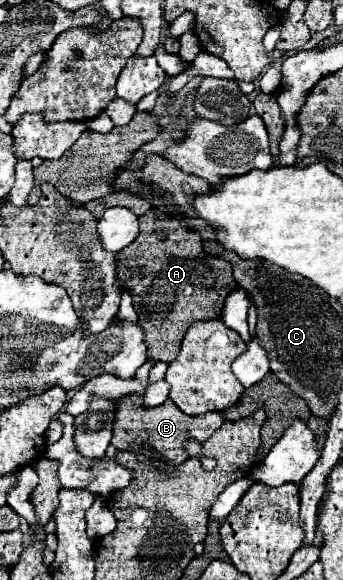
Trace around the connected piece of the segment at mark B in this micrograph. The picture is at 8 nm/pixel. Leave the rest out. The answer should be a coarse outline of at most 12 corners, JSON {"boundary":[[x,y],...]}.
{"boundary":[[117,400],[117,450],[177,466],[187,438],[207,442],[219,412],[183,414],[173,400]]}

